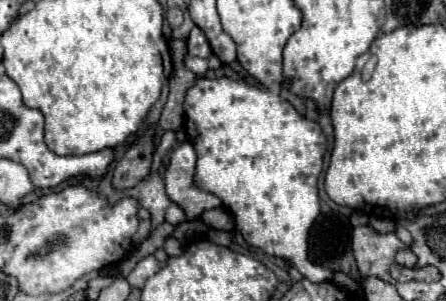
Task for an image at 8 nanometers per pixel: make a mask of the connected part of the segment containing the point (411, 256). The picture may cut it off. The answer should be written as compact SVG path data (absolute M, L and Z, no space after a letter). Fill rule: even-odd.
M401 249L401 251L397 251L395 261L397 261L399 265L403 265L403 267L413 267L415 261L417 261L417 257L415 257L415 253L413 253L411 249Z

